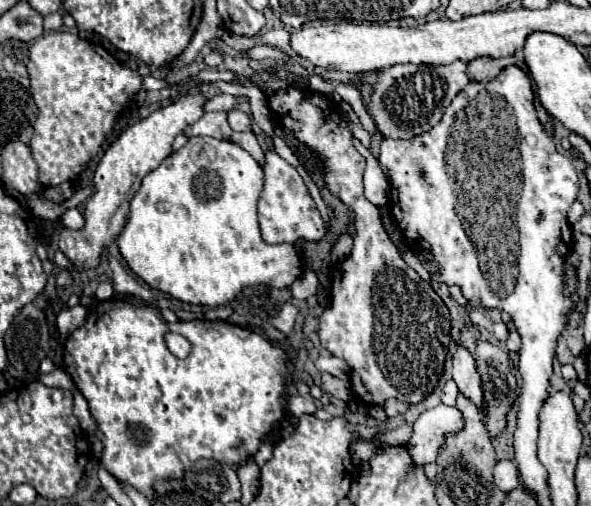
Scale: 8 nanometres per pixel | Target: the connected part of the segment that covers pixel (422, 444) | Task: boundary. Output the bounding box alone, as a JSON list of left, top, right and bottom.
[407,405,463,465]

